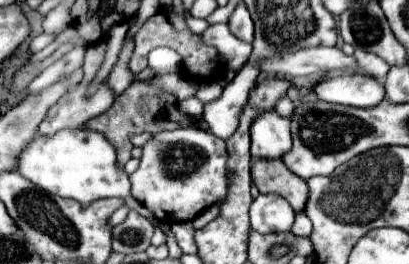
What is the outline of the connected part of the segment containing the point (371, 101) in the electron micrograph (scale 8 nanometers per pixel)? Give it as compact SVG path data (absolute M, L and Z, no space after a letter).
M347 75L335 79L317 79L317 95L321 101L339 103L349 107L375 107L385 99L381 81L369 75Z

